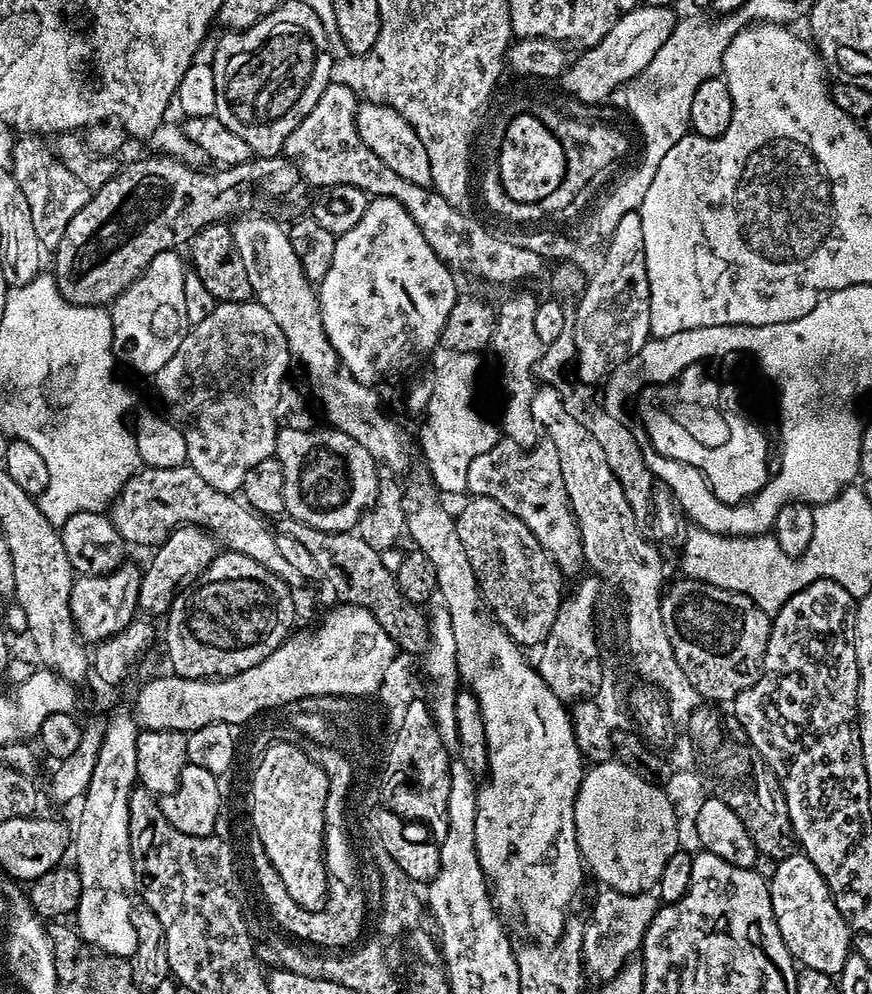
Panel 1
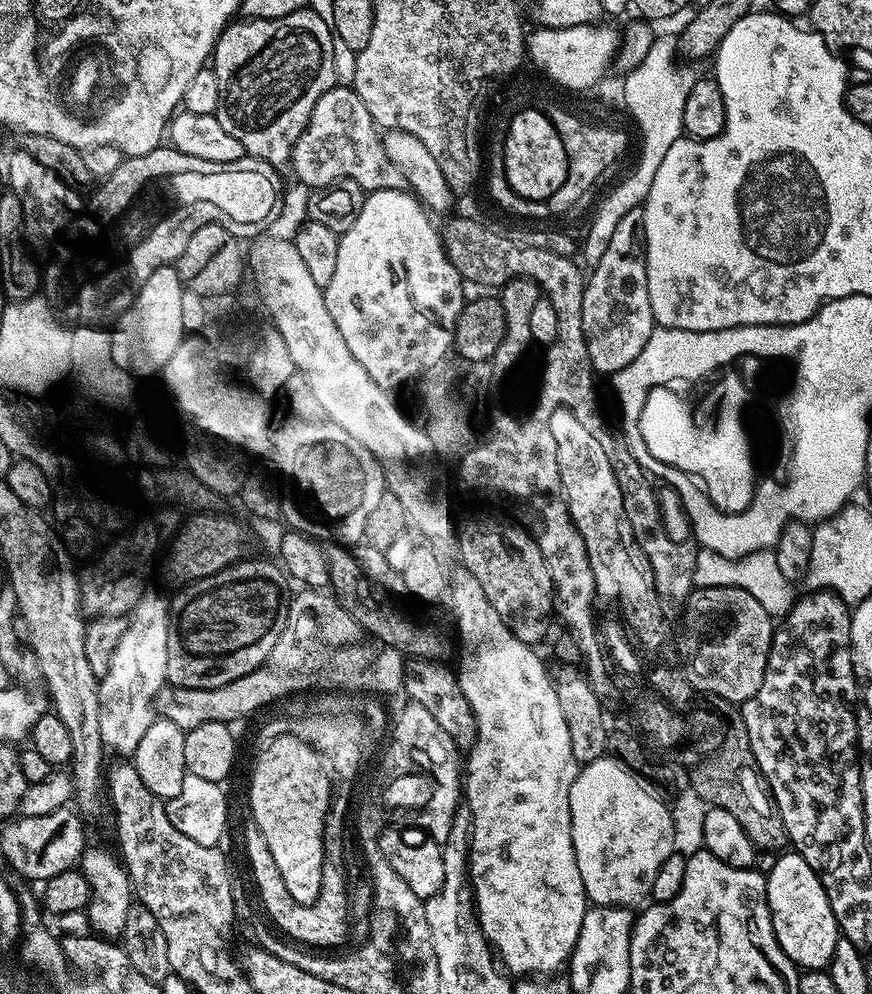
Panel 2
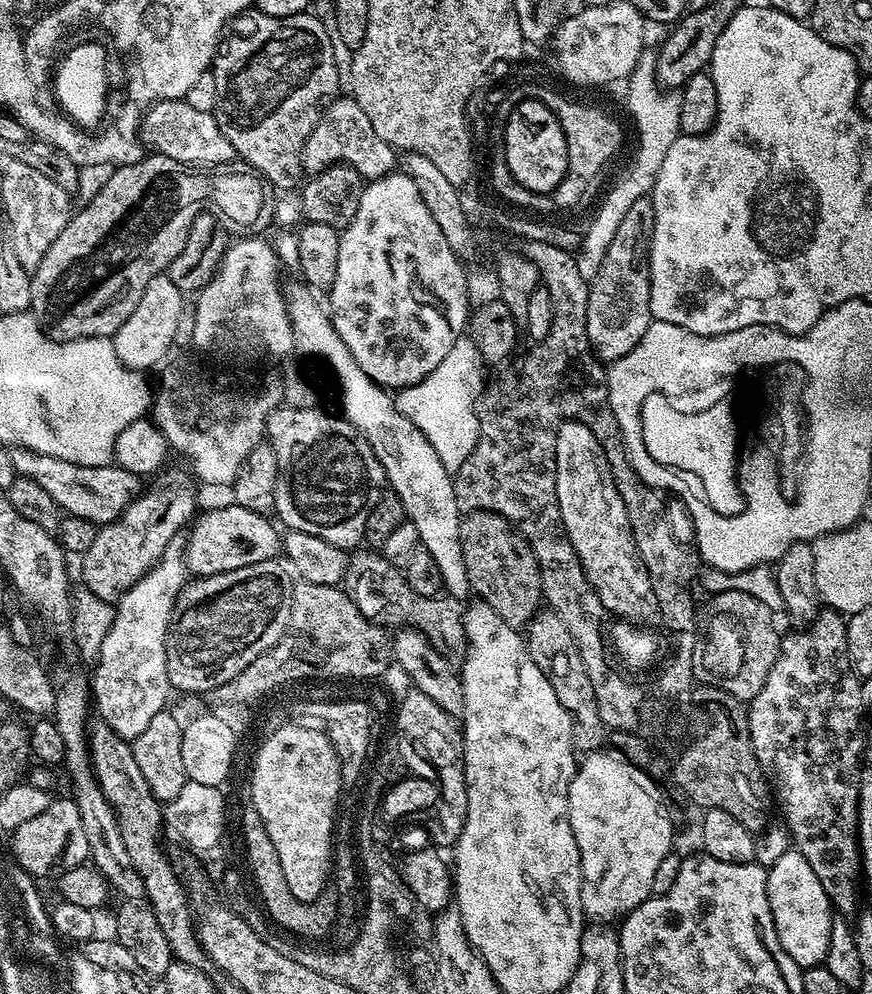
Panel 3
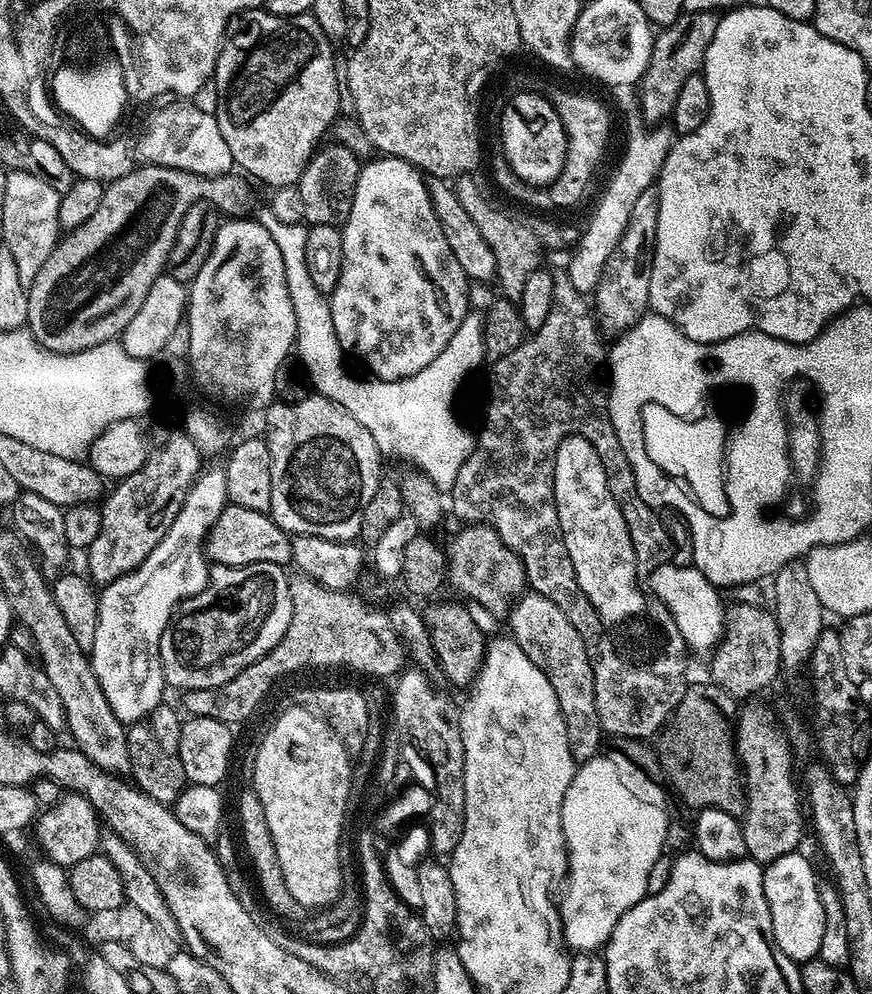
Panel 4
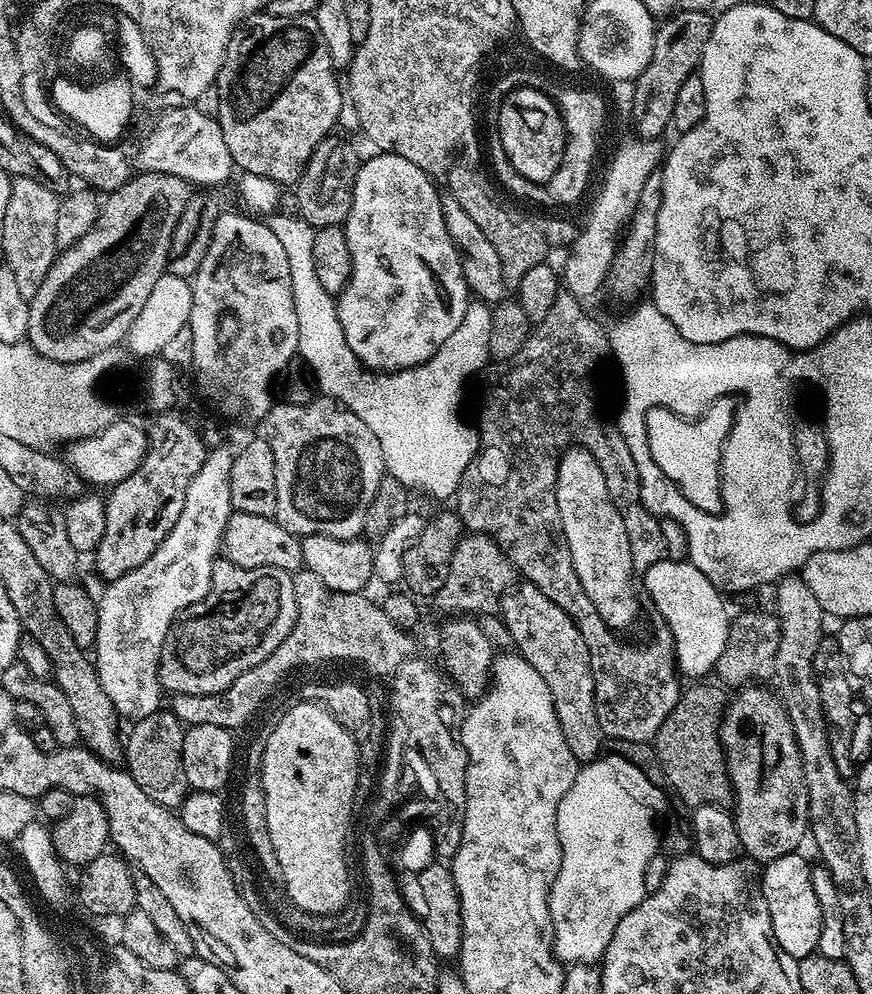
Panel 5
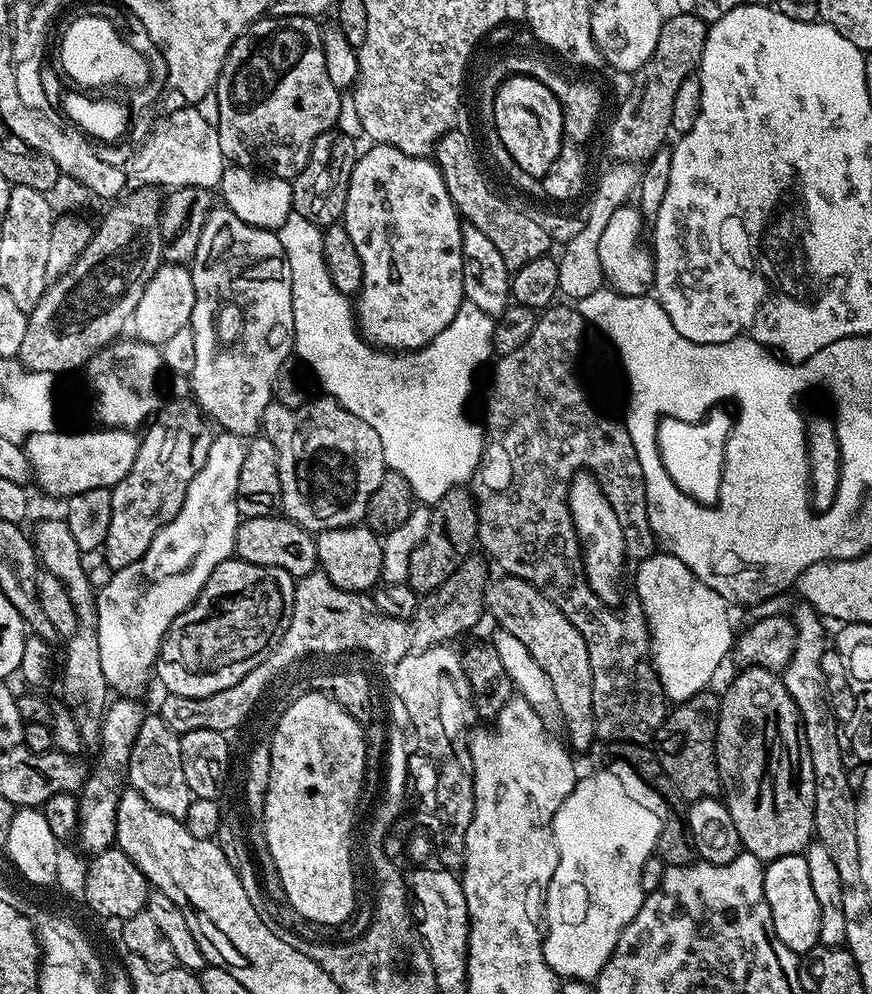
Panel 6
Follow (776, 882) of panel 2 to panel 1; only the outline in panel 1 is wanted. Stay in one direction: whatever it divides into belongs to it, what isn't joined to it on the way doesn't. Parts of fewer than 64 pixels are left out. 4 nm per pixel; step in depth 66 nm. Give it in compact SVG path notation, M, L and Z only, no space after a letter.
M803 854L787 856L777 863L770 887L776 925L793 961L810 970L822 970L827 976L839 977L852 948L852 934L814 862Z

